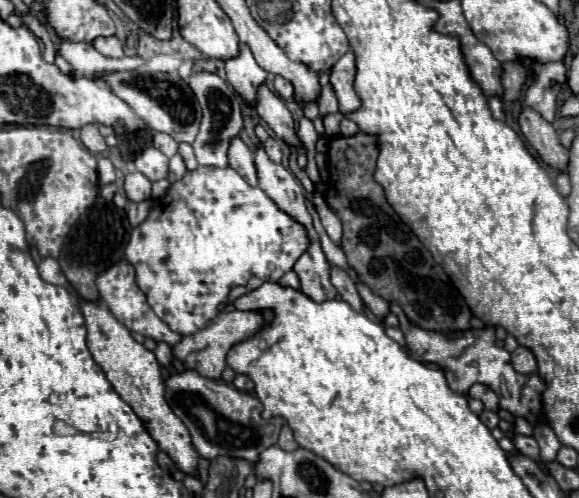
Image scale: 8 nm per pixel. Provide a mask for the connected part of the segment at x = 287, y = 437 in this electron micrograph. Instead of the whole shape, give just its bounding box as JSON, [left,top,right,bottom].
[278,425,298,451]

